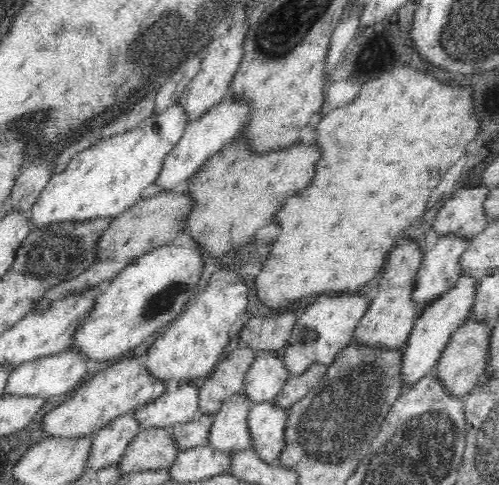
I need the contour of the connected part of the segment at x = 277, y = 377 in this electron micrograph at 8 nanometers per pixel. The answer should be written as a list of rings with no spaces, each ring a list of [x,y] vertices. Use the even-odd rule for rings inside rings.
[[[259,352],[246,372],[241,392],[249,403],[271,403],[289,378],[279,353]]]

